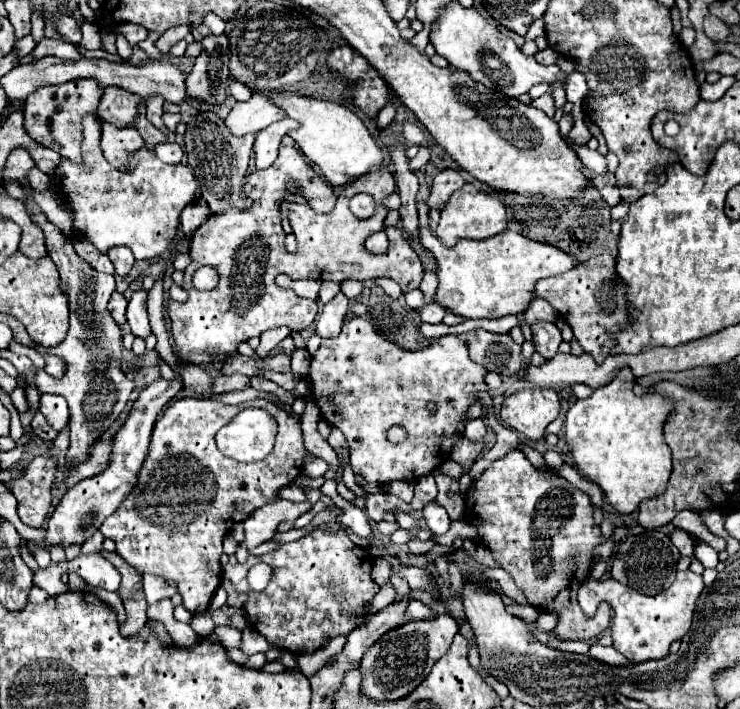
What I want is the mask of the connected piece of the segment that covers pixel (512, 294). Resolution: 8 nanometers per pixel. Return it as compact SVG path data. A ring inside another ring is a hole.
M418 203L417 210L421 244L437 258L439 288L435 292L435 302L457 316L501 318L523 312L533 298L533 286L537 280L567 272L579 264L573 256L567 256L555 246L533 242L509 230L485 240L457 240L457 244L449 248L430 231L428 205Z

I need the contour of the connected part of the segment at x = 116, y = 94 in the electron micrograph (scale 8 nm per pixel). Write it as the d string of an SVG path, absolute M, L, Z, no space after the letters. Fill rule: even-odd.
M107 86L99 100L97 114L105 122L131 122L133 124L139 100L141 98L131 94L129 90L123 90L117 86Z

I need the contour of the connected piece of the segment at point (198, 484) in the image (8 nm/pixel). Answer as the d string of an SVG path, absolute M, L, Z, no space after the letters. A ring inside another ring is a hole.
M207 396L177 398L155 422L137 492L131 492L125 502L103 520L99 530L117 542L117 554L139 574L149 572L175 582L183 606L193 614L205 612L221 584L219 556L223 554L221 542L225 534L231 532L237 522L243 522L253 510L277 500L279 490L303 472L305 453L297 420L269 400L227 406L221 400ZM245 406L267 410L277 418L278 424L273 450L265 460L249 464L223 456L213 438L215 432ZM137 506L193 506L197 520L189 524L157 524L141 516Z

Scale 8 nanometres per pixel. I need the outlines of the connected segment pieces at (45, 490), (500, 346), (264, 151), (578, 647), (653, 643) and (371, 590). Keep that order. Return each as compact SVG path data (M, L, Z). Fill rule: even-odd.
M33 458L23 474L9 484L9 490L19 498L21 522L31 528L41 528L51 504L51 482L55 478L55 458Z
M473 330L463 334L473 362L487 366L499 376L513 376L521 368L521 346L509 334L493 334L487 330Z
M283 118L279 122L273 122L271 126L263 128L257 138L255 138L255 164L257 168L267 168L275 162L277 158L277 150L279 150L279 142L281 138L289 132L297 128L297 122L291 120L291 118Z
M561 641L558 649L564 652L575 654L587 654L590 650L590 645L585 641Z
M691 570L677 572L675 582L669 590L657 594L657 596L643 596L635 590L627 588L625 584L609 578L603 582L605 588L605 602L613 608L613 622L611 622L611 634L613 634L613 648L621 652L629 662L645 662L655 658L665 658L669 654L669 646L675 640L681 640L693 622L695 602L699 594L703 592L705 584L703 578L693 574Z
M345 532L307 534L269 554L249 556L245 564L227 564L223 576L233 582L239 594L247 594L243 612L247 614L249 626L265 636L267 642L293 654L311 654L327 636L349 634L353 626L363 624L349 622L349 616L361 612L379 592L379 586L371 580L371 558L363 548L353 544ZM257 562L267 562L275 568L275 574L263 592L255 592L247 584L247 570Z

